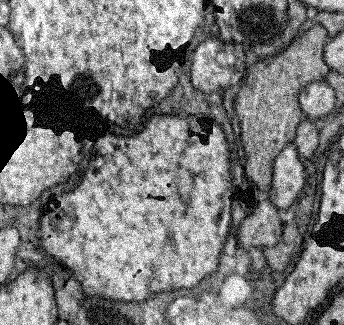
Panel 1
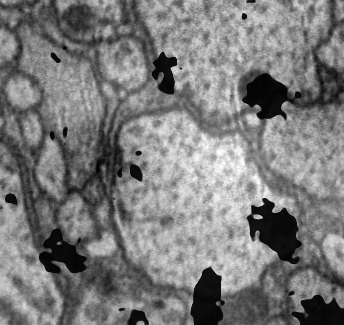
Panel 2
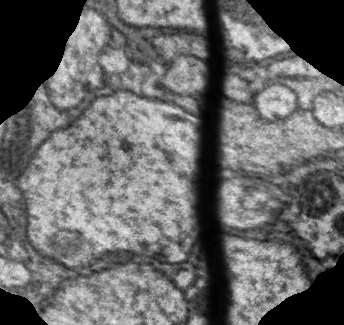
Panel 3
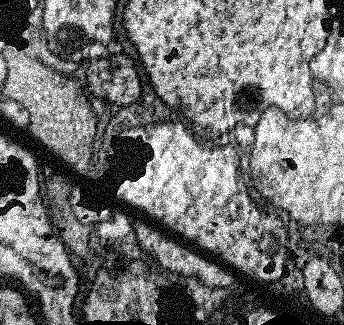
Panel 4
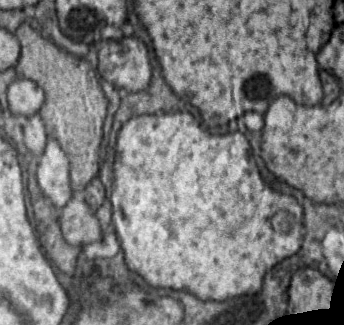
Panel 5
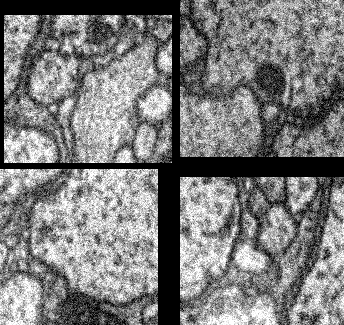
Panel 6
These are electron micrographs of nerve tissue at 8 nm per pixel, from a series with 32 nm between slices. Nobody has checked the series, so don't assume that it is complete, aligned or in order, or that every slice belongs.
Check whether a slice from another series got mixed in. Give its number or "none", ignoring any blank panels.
none

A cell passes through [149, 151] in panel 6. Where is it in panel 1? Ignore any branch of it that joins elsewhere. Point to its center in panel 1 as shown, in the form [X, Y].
[307, 142]

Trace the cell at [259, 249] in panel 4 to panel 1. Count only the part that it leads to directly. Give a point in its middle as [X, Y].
[153, 214]

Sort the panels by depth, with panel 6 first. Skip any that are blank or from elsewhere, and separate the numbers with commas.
6, 2, 4, 5, 3, 1

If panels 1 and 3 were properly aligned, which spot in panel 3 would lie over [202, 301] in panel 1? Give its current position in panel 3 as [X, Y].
[88, 82]

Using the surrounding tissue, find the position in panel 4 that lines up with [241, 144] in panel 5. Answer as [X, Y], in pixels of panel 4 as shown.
[231, 160]

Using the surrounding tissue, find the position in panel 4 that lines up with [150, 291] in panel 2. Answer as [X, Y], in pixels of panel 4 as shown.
[160, 275]

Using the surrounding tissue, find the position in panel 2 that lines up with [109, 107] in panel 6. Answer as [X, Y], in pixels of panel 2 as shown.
[66, 92]

